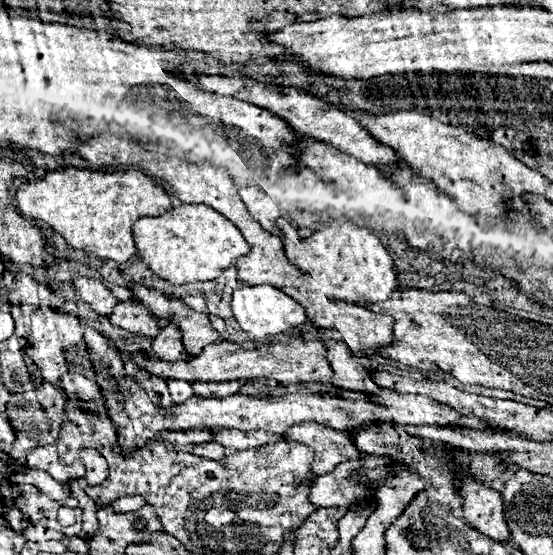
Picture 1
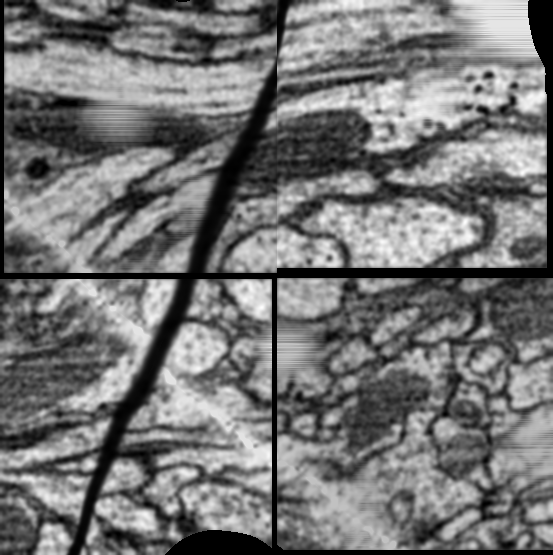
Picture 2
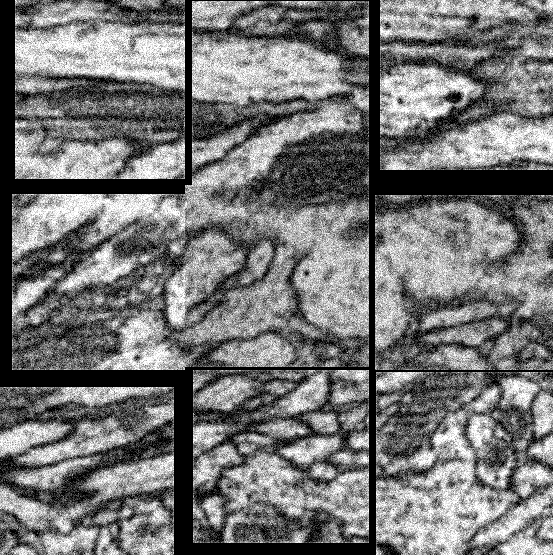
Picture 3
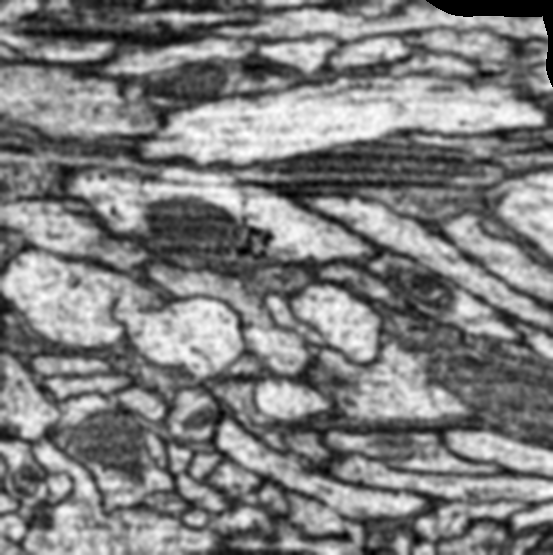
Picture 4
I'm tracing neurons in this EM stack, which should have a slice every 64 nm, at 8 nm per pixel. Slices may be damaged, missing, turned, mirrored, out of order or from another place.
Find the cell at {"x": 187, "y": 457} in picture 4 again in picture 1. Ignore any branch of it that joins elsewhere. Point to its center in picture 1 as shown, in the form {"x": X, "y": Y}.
{"x": 179, "y": 391}

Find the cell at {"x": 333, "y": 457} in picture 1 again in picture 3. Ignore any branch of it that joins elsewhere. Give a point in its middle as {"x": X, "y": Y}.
{"x": 204, "y": 471}

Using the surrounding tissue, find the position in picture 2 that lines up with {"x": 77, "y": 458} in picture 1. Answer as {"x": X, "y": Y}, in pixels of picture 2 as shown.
{"x": 422, "y": 496}

